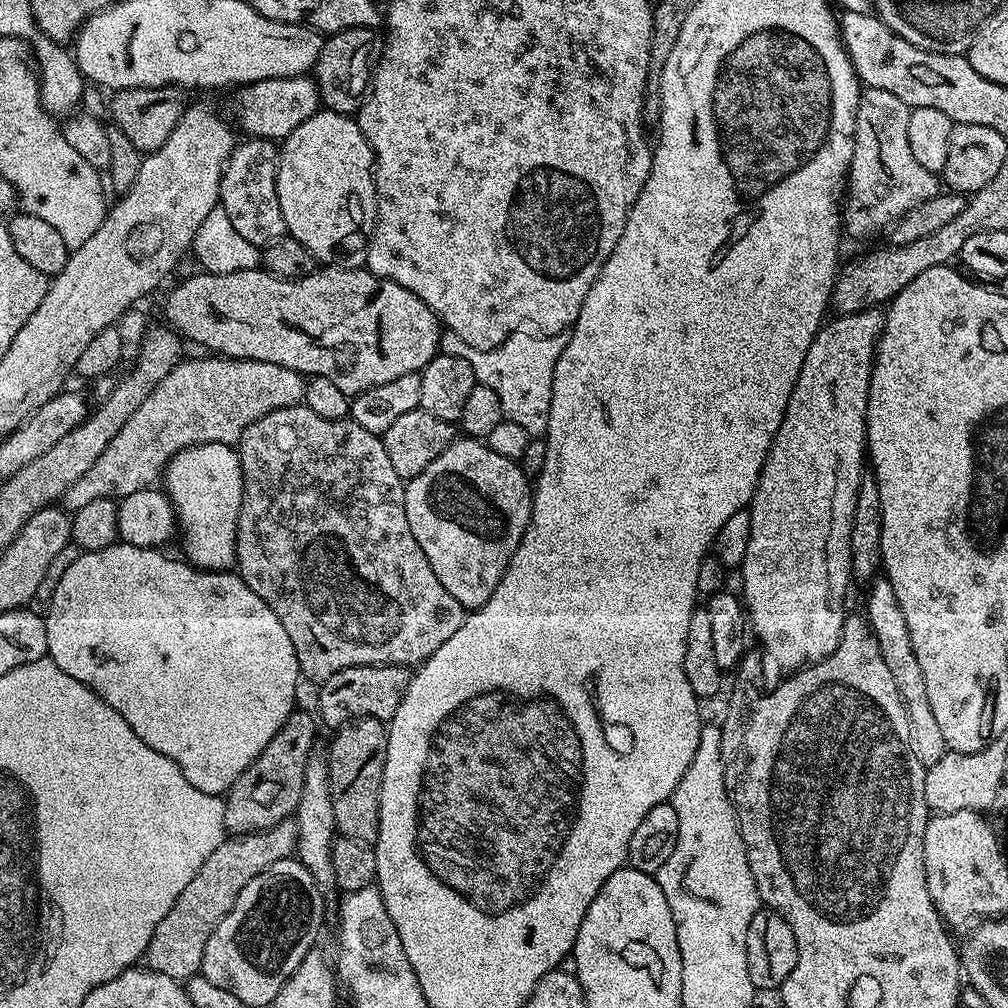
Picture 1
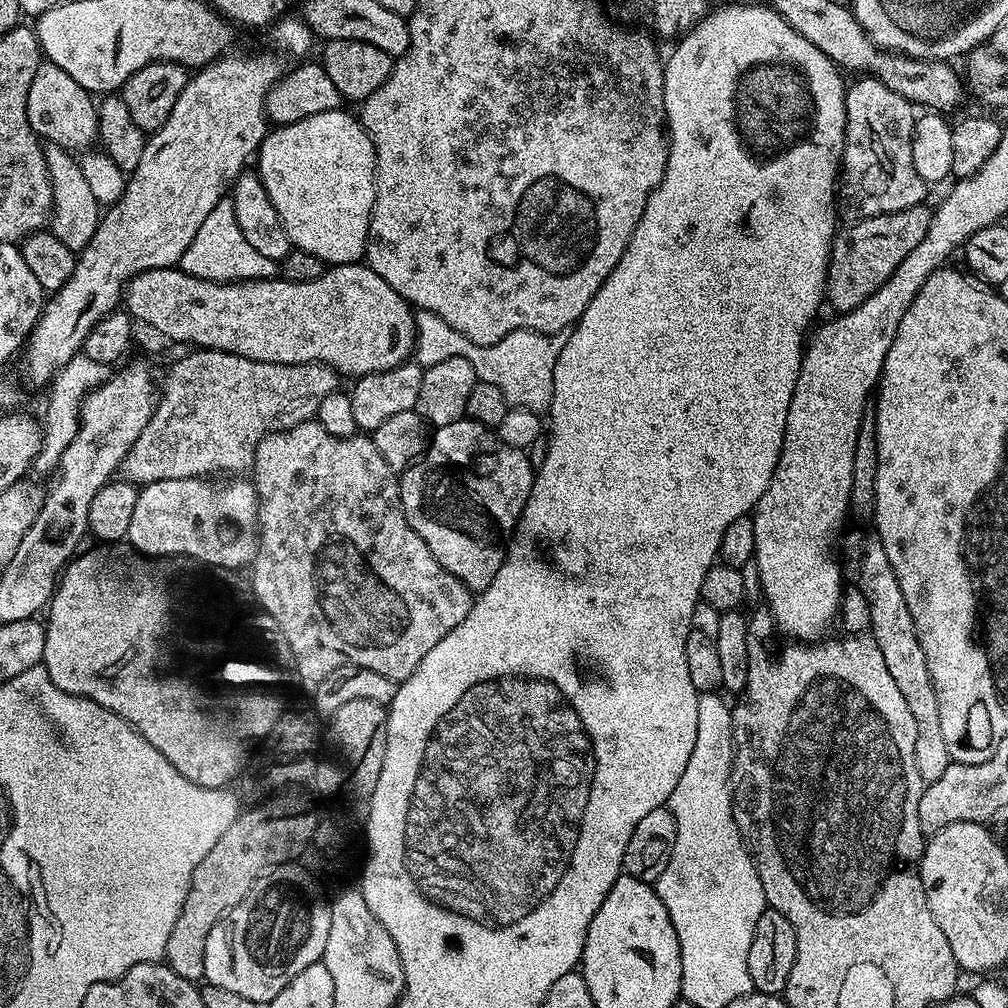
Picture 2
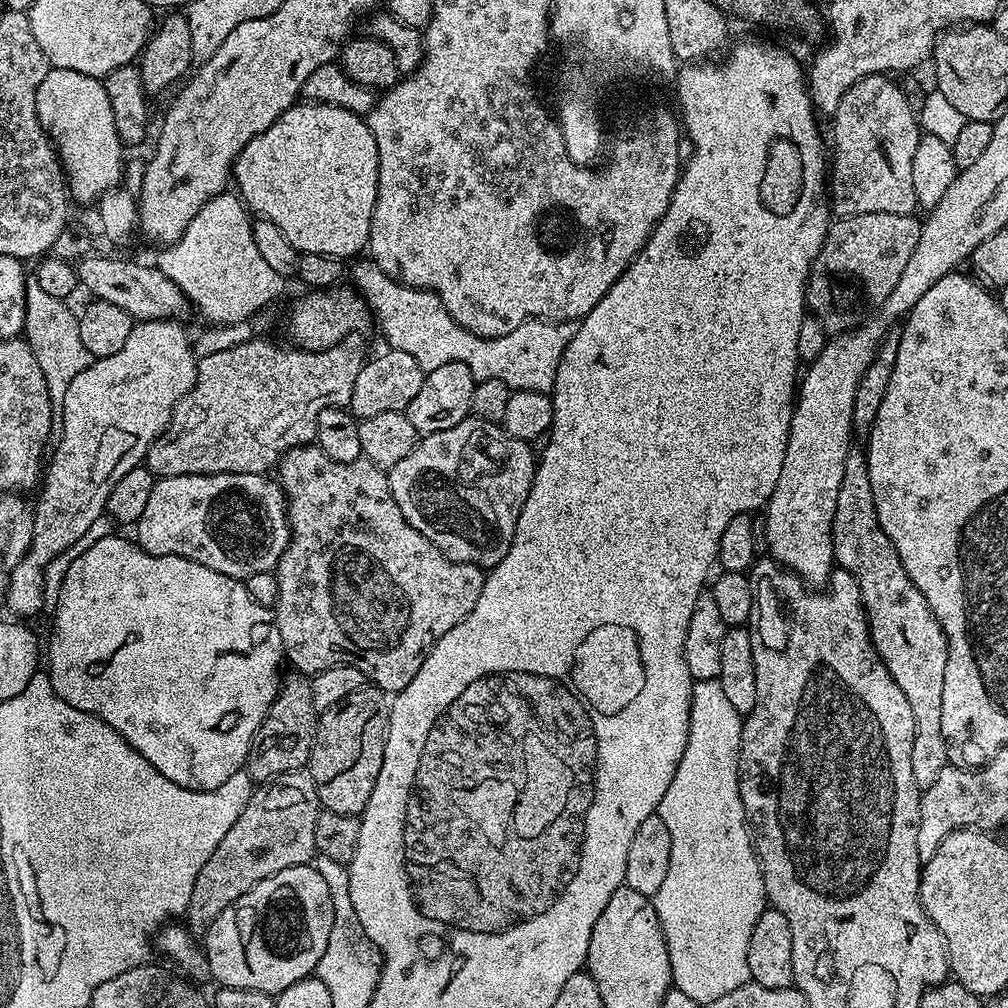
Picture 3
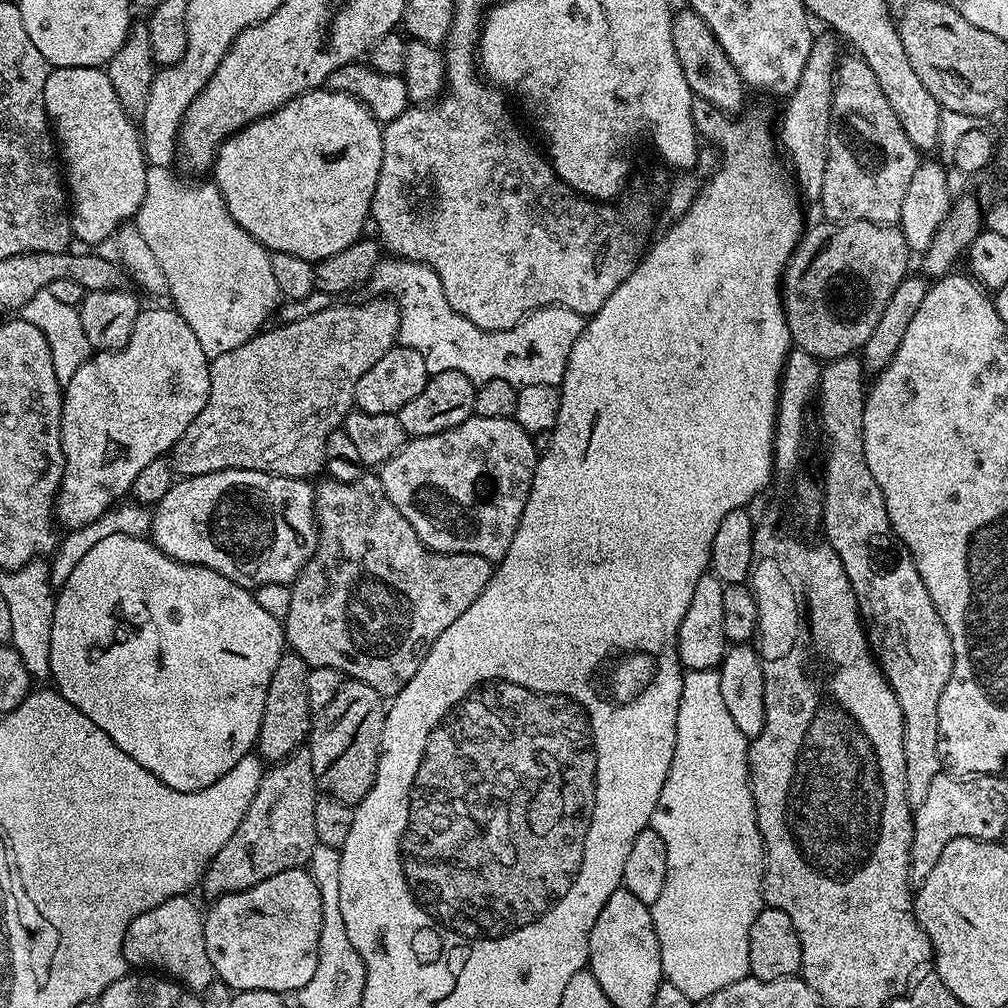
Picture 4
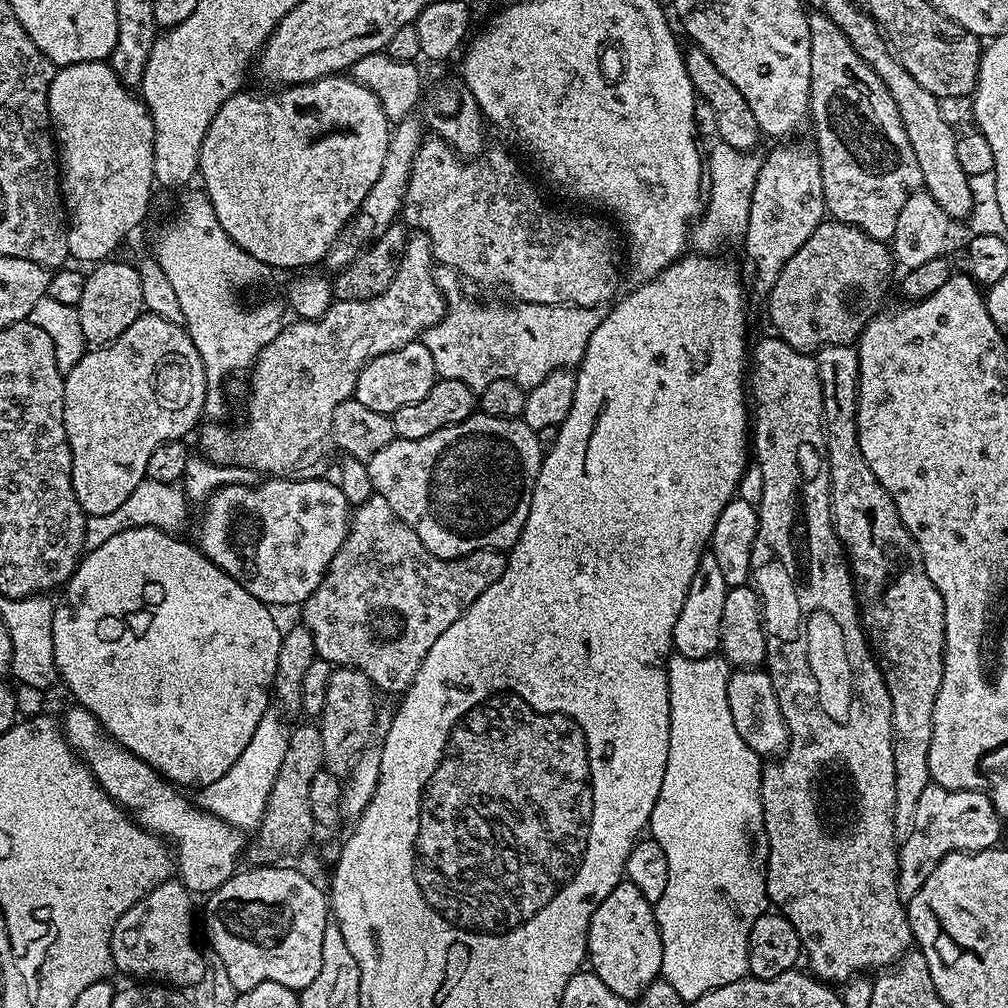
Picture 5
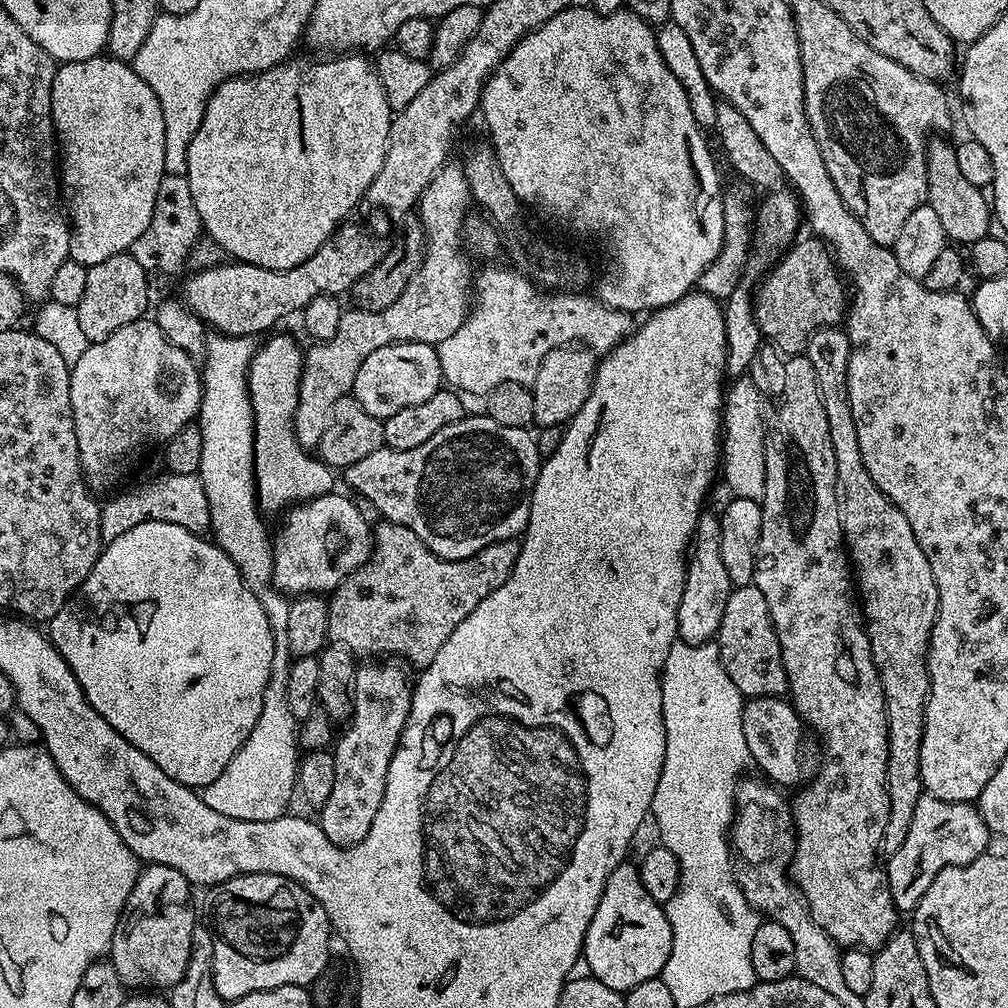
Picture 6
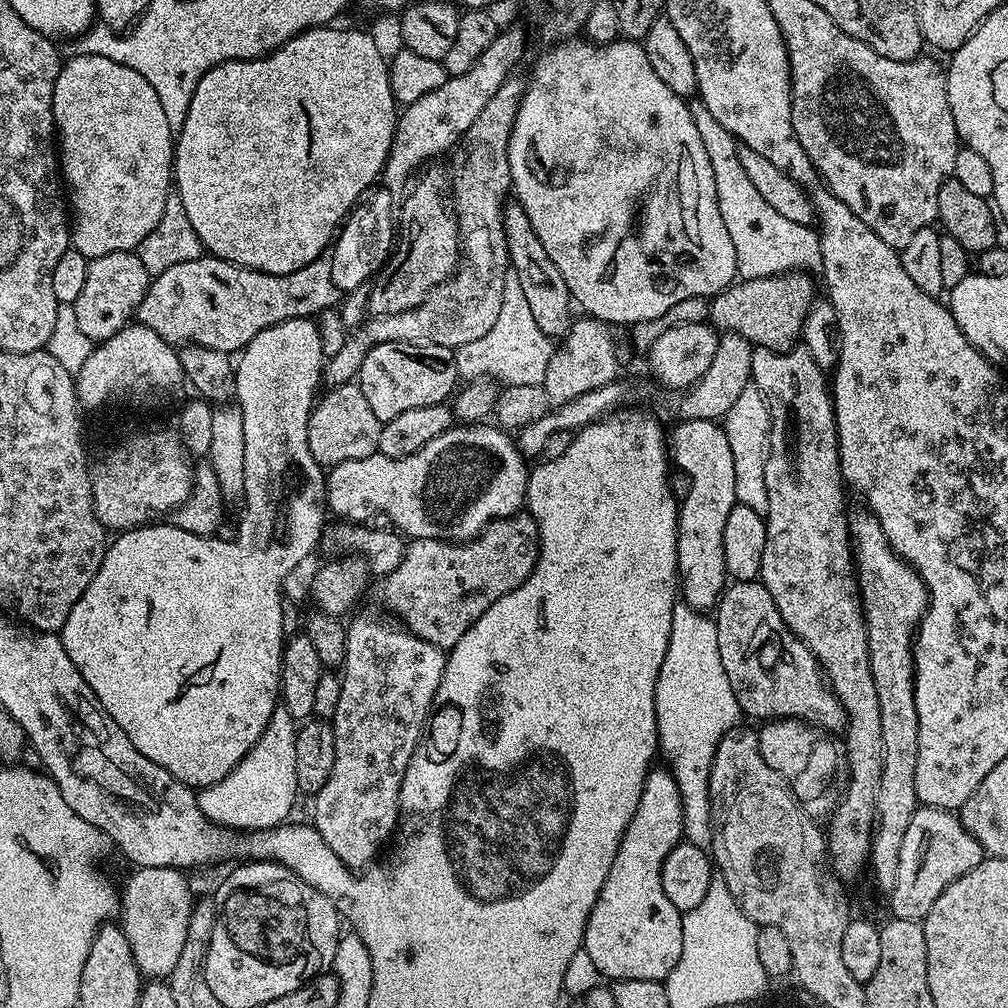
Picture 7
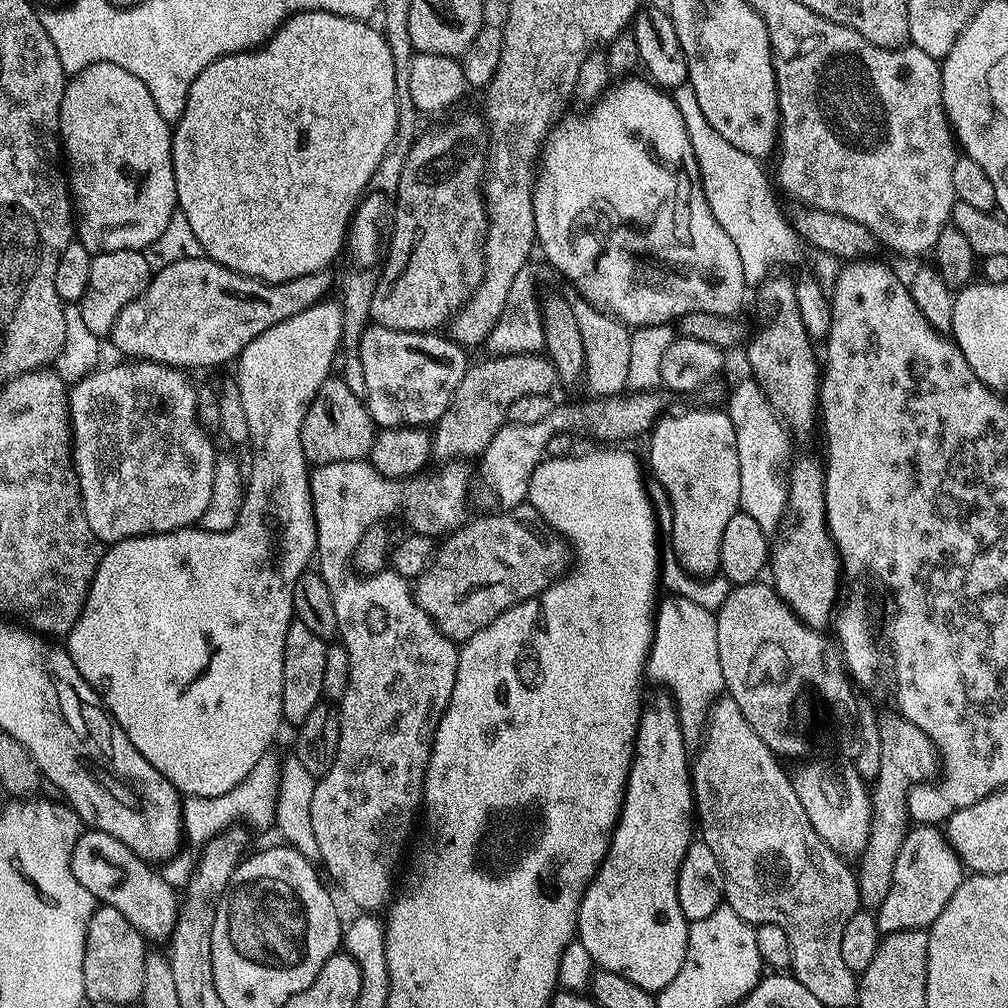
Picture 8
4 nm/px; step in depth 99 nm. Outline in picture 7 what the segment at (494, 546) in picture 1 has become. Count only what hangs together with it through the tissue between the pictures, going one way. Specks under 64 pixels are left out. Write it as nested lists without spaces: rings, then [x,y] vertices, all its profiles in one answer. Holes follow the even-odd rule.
[[[488,422],[464,424],[447,428],[438,438],[426,442],[422,450],[406,458],[386,458],[376,451],[366,458],[336,464],[326,476],[327,511],[348,522],[364,522],[373,512],[387,512],[393,525],[412,538],[449,542],[473,540],[488,524],[515,516],[525,507],[530,464],[513,437],[511,440],[508,436],[511,435],[505,429]]]

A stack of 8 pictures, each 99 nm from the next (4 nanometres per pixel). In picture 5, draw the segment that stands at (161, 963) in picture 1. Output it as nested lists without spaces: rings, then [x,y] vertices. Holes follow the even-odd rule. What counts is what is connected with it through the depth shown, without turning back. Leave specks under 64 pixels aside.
[[[304,722],[293,727],[288,734],[286,758],[282,758],[282,770],[278,770],[278,778],[274,778],[274,790],[270,790],[268,805],[264,811],[264,819],[255,829],[256,841],[251,841],[251,863],[256,866],[276,866],[287,856],[296,856],[312,840],[312,828],[317,827],[316,819],[310,810],[310,782],[314,782],[314,774],[324,768],[324,751],[322,750],[322,734],[319,727],[312,722]]]

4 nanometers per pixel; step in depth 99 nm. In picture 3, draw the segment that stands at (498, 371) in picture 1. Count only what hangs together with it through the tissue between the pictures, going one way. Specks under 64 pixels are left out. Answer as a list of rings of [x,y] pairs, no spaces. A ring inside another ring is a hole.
[[[360,258],[356,264],[350,268],[350,276],[354,281],[354,287],[364,298],[364,303],[370,306],[371,315],[380,322],[380,328],[384,331],[384,336],[388,339],[389,349],[397,348],[406,354],[410,354],[418,361],[418,366],[427,374],[430,370],[438,370],[438,366],[446,366],[448,360],[462,360],[470,366],[472,376],[476,380],[486,378],[498,378],[506,382],[506,386],[515,391],[534,390],[535,392],[551,393],[556,387],[556,375],[562,354],[576,333],[577,321],[562,320],[553,322],[533,318],[525,320],[518,326],[518,330],[510,330],[510,334],[501,336],[479,336],[470,330],[466,330],[442,306],[442,302],[433,292],[428,292],[424,288],[411,288],[408,284],[401,284],[399,280],[388,276],[376,265],[376,261],[371,258]]]

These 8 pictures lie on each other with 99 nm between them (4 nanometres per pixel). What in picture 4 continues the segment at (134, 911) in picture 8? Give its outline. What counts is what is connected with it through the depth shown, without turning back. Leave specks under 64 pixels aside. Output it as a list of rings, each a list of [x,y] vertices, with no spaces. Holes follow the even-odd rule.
[[[187,895],[175,896],[150,910],[146,910],[142,915],[136,916],[134,922],[130,922],[126,930],[124,956],[133,969],[151,970],[153,973],[163,974],[165,977],[175,980],[177,984],[184,985],[188,991],[203,994],[214,982],[208,976],[208,971],[212,969],[212,963],[210,962],[210,954],[206,954],[202,908],[200,912],[199,906],[188,899],[192,898]]]

